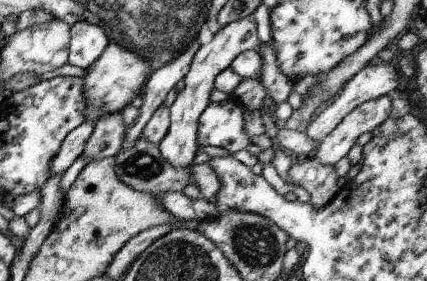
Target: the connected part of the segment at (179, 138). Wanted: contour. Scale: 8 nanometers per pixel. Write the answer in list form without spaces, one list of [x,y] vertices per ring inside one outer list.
[[[252,17],[236,19],[224,27],[220,27],[214,36],[205,45],[200,45],[191,63],[188,72],[184,75],[184,86],[169,108],[169,129],[164,138],[157,144],[160,156],[166,159],[172,167],[188,167],[198,149],[196,140],[197,121],[200,113],[208,106],[210,93],[216,75],[230,66],[230,63],[244,51],[258,51],[260,41],[257,37],[257,25]]]

